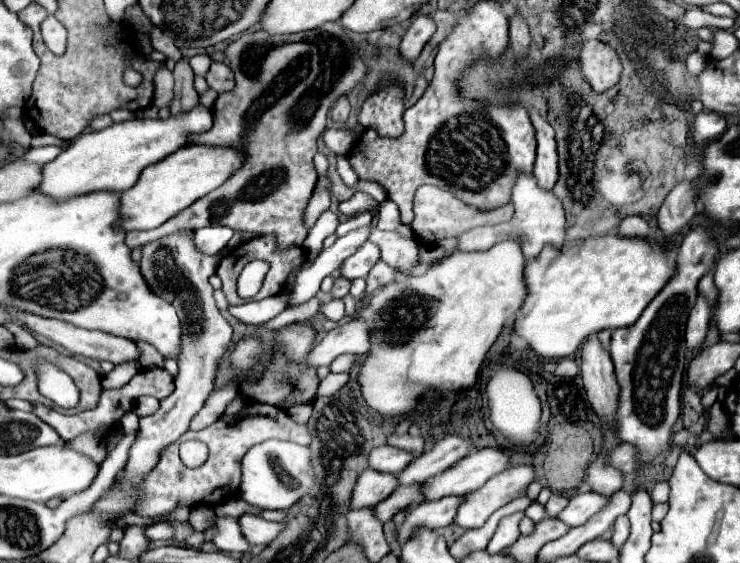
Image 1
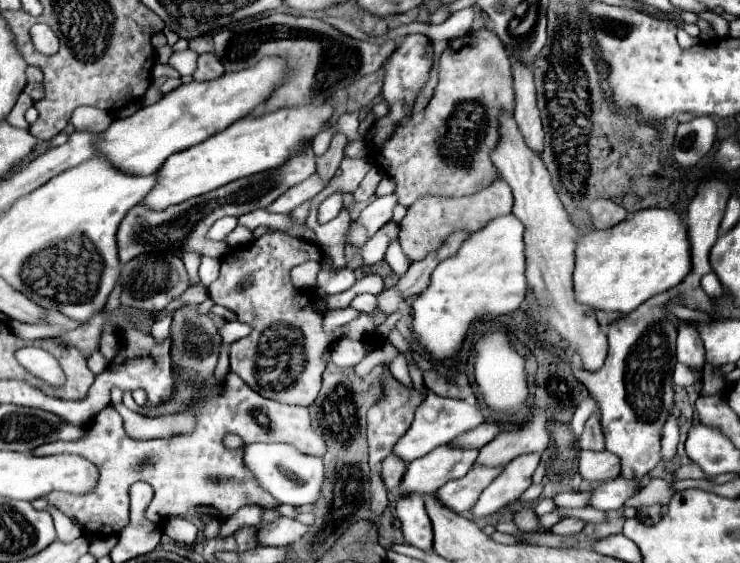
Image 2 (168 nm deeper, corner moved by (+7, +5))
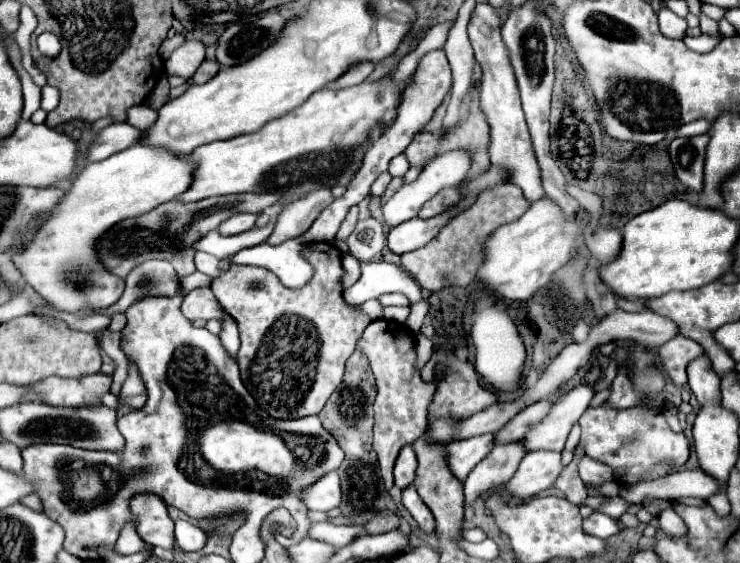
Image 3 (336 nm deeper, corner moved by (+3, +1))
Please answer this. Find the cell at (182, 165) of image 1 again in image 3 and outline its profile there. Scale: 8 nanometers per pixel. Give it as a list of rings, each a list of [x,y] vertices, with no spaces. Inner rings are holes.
[[[382,77],[344,89],[326,87],[310,95],[298,111],[266,123],[256,133],[198,147],[188,157],[198,163],[196,179],[180,199],[188,203],[232,193],[280,193],[284,199],[292,199],[320,187],[346,187],[362,165],[374,129],[382,123],[386,111],[398,107],[406,85],[396,85],[392,77]]]

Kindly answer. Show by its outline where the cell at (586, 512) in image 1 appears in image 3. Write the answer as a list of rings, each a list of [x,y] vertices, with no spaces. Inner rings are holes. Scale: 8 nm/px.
[[[680,469],[664,479],[654,479],[652,483],[638,483],[636,487],[622,487],[620,497],[624,497],[632,505],[640,505],[646,497],[660,497],[666,501],[674,501],[680,497],[698,497],[708,499],[720,493],[722,483],[708,475],[702,469]]]

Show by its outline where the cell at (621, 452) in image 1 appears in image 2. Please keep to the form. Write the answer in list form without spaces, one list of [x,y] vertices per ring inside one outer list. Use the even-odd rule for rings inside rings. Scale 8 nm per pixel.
[[[580,451],[578,473],[586,481],[608,481],[620,475],[620,457],[610,451]]]

